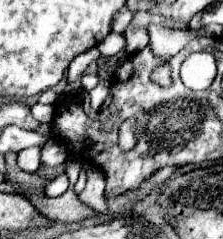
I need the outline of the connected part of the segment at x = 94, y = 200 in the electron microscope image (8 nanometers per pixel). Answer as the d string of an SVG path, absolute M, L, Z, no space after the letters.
M88 170L88 182L86 188L80 192L80 200L98 212L110 214L104 200L104 176L100 174L100 170Z

